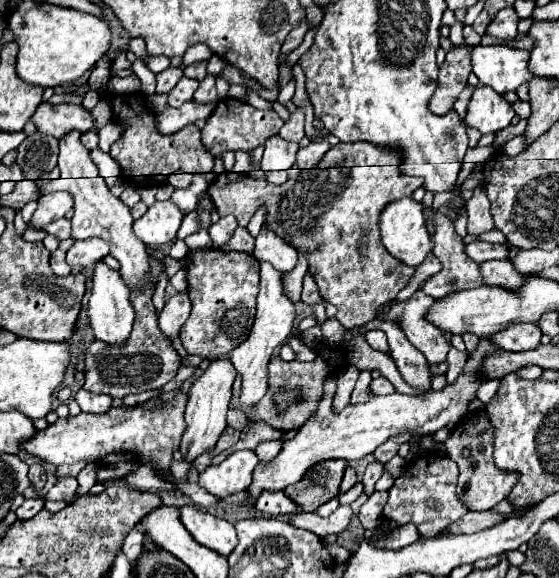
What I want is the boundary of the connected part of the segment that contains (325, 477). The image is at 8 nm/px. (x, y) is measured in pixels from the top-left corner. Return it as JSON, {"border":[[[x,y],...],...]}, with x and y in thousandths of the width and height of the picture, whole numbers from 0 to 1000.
{"border":[[[617,796],[578,799],[574,817],[549,817],[538,834],[510,844],[506,851],[524,862],[546,886],[564,886],[578,869],[606,855]]]}

